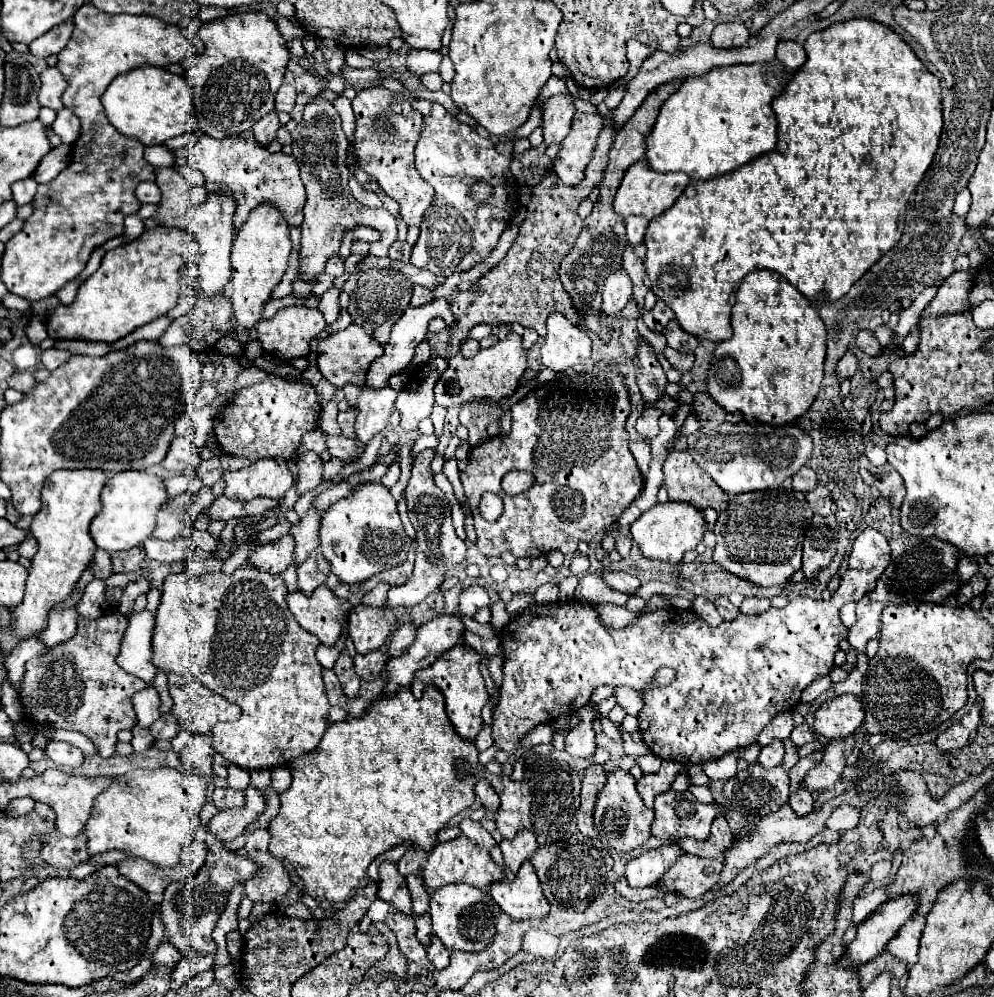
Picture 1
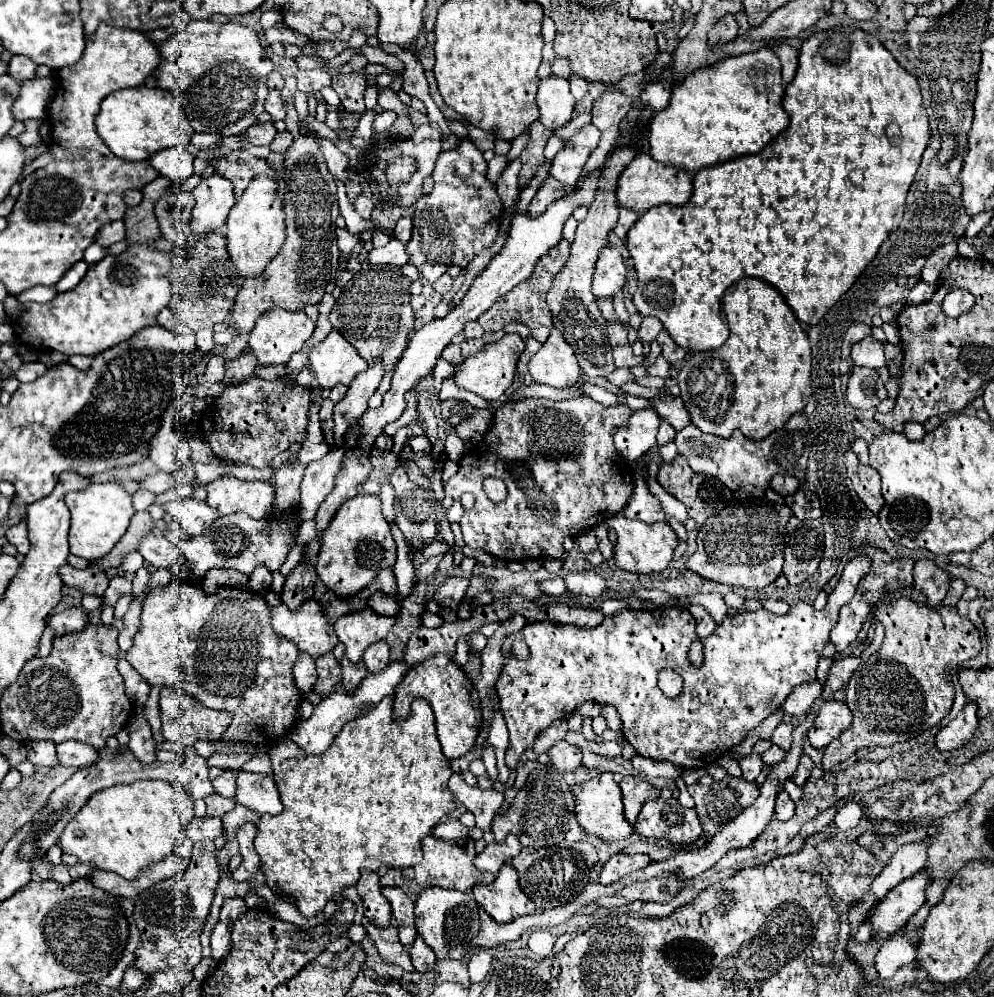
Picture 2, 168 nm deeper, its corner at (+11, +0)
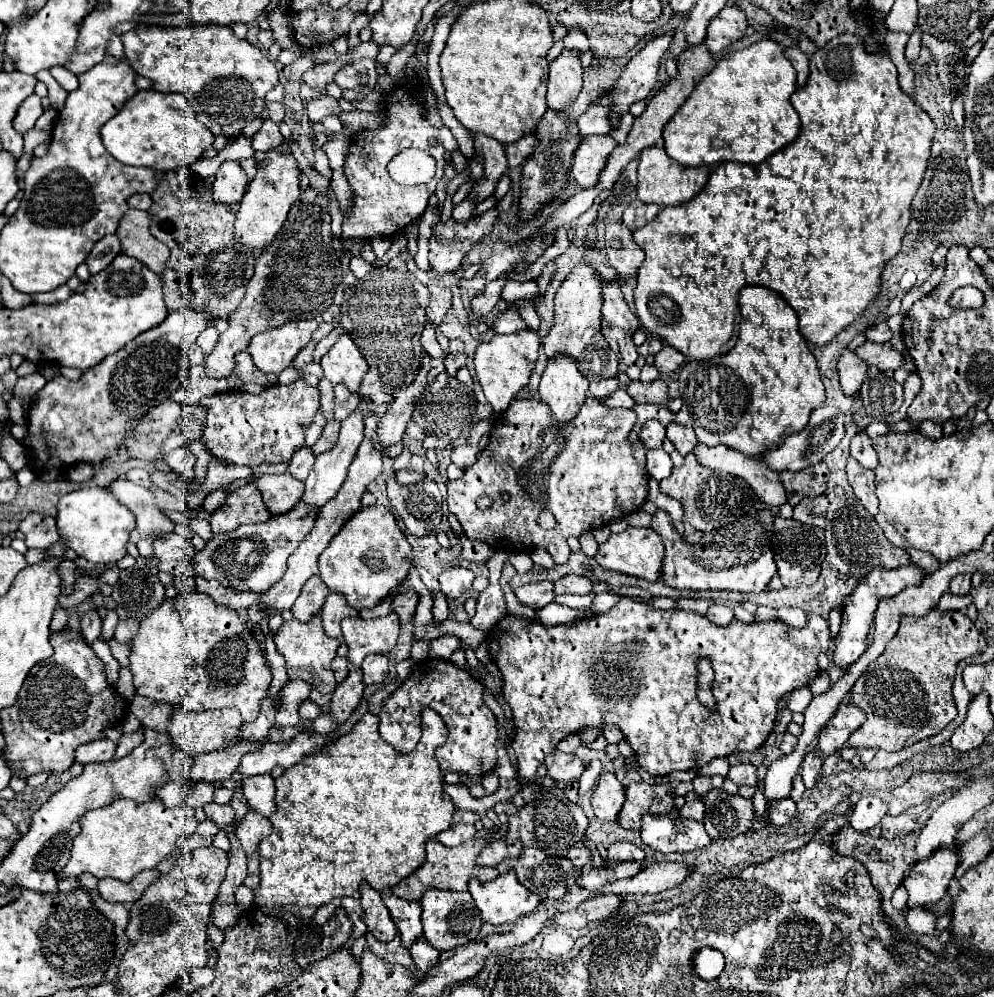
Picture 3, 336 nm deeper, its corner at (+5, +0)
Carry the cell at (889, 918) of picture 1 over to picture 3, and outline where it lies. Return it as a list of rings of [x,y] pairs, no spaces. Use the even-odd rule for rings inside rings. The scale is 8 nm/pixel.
[[[956,847],[938,849],[928,859],[916,863],[902,881],[910,895],[906,907],[928,907],[940,901],[946,895],[948,883],[952,881],[956,867]]]

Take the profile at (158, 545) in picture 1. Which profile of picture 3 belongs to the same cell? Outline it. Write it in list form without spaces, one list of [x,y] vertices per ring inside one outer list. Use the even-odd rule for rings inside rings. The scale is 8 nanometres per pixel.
[[[170,531],[160,535],[154,543],[154,555],[158,557],[158,567],[160,571],[170,573],[172,577],[192,577],[194,569],[192,569],[192,557],[194,557],[194,547],[190,543],[190,539],[180,537],[178,533]]]

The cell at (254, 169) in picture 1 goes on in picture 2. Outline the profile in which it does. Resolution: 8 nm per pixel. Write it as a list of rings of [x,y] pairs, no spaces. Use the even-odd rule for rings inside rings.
[[[234,153],[234,155],[230,155],[230,157],[222,157],[222,159],[210,161],[210,165],[216,167],[218,173],[224,173],[224,175],[234,183],[234,193],[236,193],[236,197],[242,195],[242,191],[248,187],[248,183],[252,181],[252,177],[254,177],[256,173],[272,173],[272,177],[274,177],[276,181],[280,181],[280,179],[278,179],[278,173],[268,167],[266,159],[258,159],[258,161],[252,163],[252,161],[238,161],[236,155],[238,155],[238,153]]]

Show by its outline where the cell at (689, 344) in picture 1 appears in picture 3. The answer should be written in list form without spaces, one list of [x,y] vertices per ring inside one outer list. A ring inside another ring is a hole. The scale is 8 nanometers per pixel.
[[[664,345],[662,351],[656,355],[656,363],[654,365],[662,375],[666,375],[666,373],[678,371],[684,363],[686,363],[686,355],[684,353],[678,353],[674,347]]]

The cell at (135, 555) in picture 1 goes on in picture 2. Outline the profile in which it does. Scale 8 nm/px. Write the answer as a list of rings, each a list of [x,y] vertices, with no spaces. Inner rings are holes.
[[[68,563],[60,567],[60,577],[64,581],[64,585],[68,587],[76,587],[82,593],[90,593],[90,595],[104,595],[104,589],[108,587],[108,577],[104,571],[96,569],[96,567],[86,567],[86,569],[74,569]]]

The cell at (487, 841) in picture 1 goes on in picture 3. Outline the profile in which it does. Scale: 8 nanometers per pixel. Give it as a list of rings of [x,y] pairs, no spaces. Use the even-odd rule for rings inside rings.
[[[458,823],[458,825],[452,825],[450,829],[438,833],[436,839],[438,839],[442,845],[446,845],[446,847],[456,847],[456,845],[472,839],[474,835],[476,835],[474,825],[470,825],[470,823]]]

